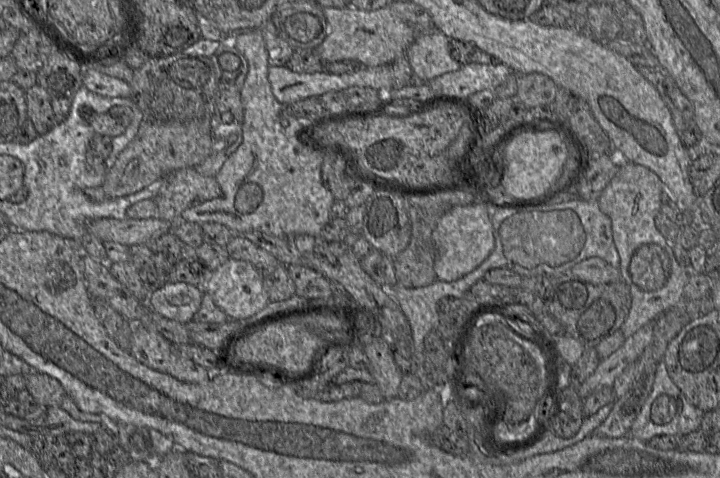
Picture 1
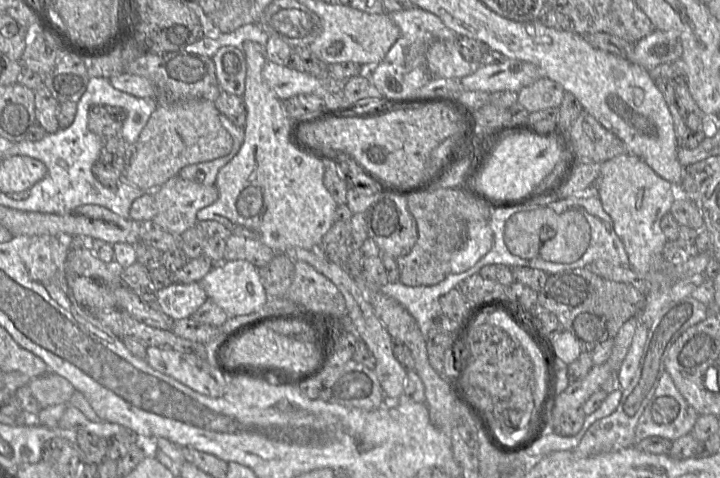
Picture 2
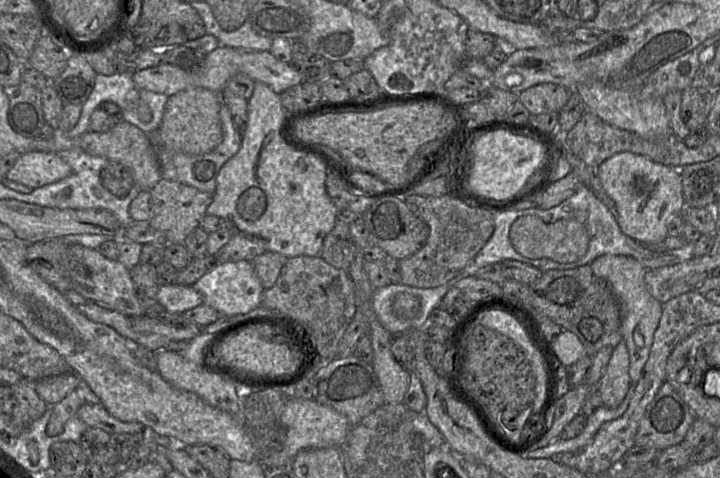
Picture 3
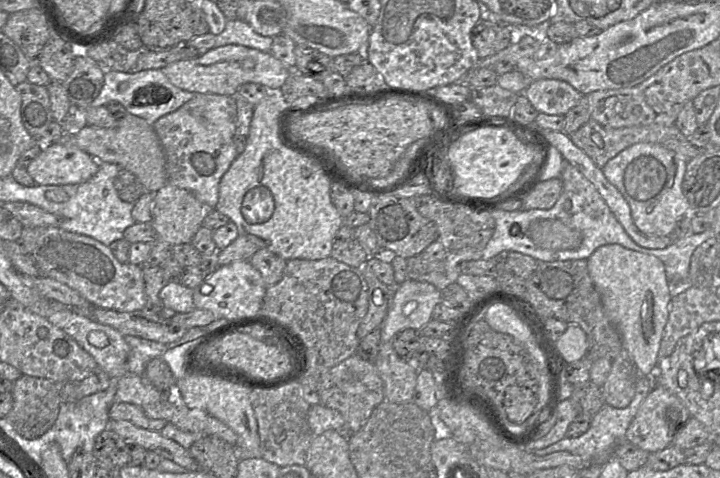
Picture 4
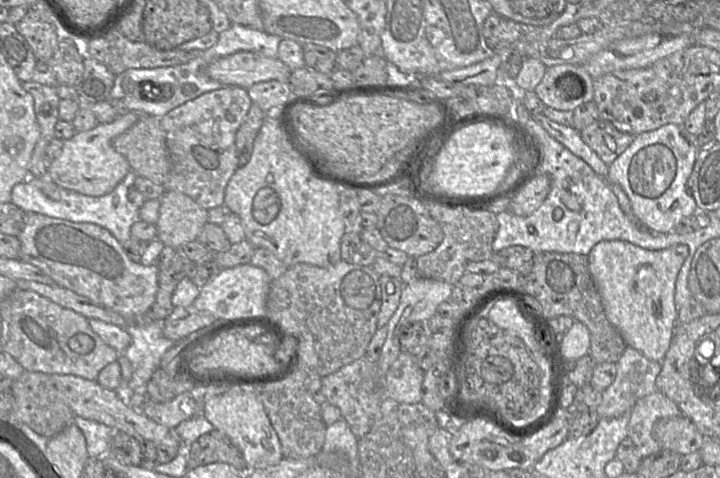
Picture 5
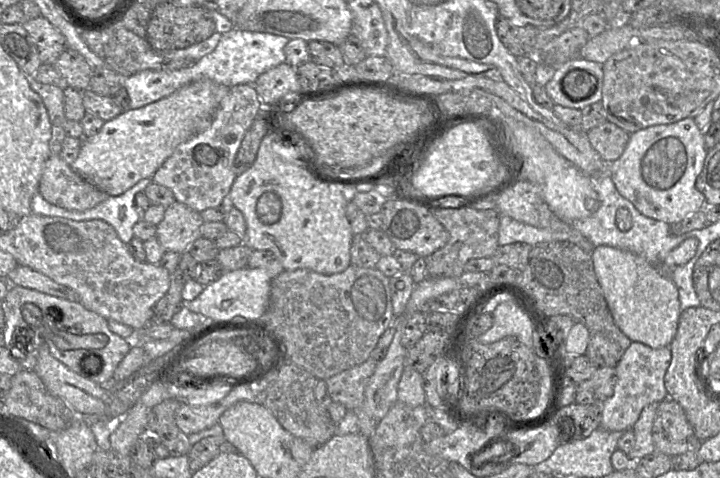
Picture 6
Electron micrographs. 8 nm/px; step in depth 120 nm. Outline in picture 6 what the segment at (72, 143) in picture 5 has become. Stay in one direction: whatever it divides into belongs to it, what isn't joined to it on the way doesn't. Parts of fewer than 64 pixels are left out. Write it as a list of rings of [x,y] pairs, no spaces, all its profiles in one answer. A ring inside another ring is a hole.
[[[199,79],[156,102],[123,111],[112,120],[106,121],[97,134],[83,138],[78,157],[71,165],[72,169],[109,196],[123,194],[140,180],[152,178],[178,145],[208,129],[221,100],[230,88],[210,79]]]

